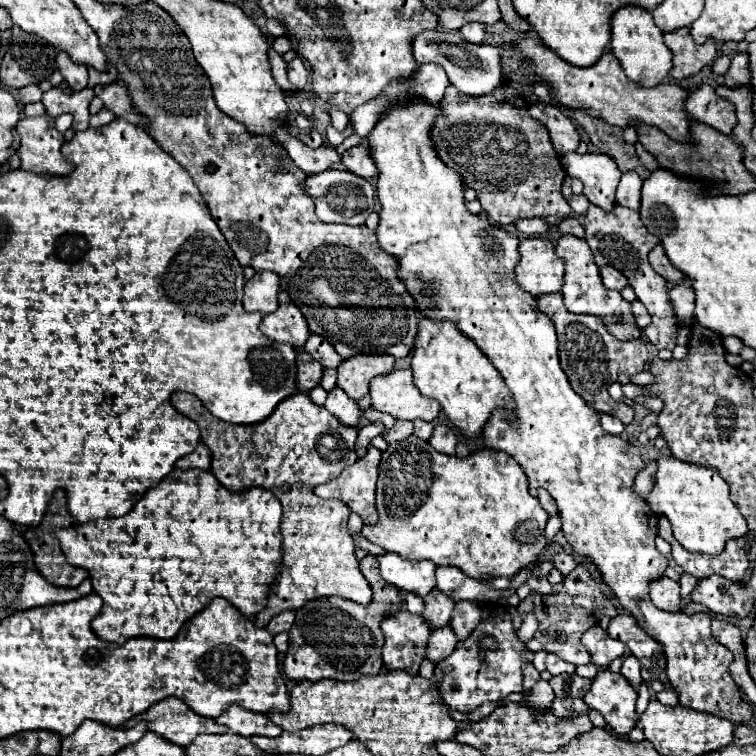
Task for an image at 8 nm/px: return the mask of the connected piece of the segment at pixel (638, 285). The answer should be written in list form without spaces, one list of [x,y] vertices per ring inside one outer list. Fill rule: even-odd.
[[[590,204],[586,216],[584,216],[584,228],[586,228],[586,242],[590,244],[590,250],[594,252],[594,260],[598,266],[614,266],[618,268],[626,278],[630,288],[636,292],[638,300],[646,306],[648,314],[652,316],[652,324],[648,324],[642,332],[646,336],[646,340],[650,344],[654,344],[654,348],[666,348],[666,350],[674,350],[676,346],[676,338],[678,338],[678,318],[674,314],[674,308],[668,300],[668,282],[652,270],[650,262],[648,262],[648,252],[660,244],[660,238],[650,234],[642,220],[640,214],[630,210],[630,208],[622,208],[616,206],[612,212],[604,212],[602,208]]]

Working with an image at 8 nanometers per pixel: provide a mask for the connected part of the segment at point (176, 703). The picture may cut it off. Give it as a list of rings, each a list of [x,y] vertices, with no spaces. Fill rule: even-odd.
[[[180,698],[160,700],[152,708],[148,708],[148,712],[140,714],[140,718],[148,722],[148,732],[154,732],[182,748],[188,746],[198,734],[226,732],[226,728],[216,724],[216,720],[194,714]]]

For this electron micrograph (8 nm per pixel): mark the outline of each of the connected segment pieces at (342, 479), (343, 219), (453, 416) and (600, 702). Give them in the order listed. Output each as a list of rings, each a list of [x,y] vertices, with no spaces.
[[[370,446],[364,458],[348,466],[336,480],[314,488],[314,494],[320,498],[336,498],[358,514],[364,524],[376,524],[378,512],[374,506],[374,488],[378,480],[378,464],[380,450]]]
[[[324,170],[320,174],[306,176],[304,180],[306,194],[316,204],[316,214],[322,222],[338,222],[348,226],[360,226],[368,218],[368,214],[374,212],[374,186],[352,174],[352,172],[340,172],[340,170]]]
[[[422,318],[412,352],[414,384],[424,396],[440,402],[446,418],[460,430],[462,436],[474,440],[482,434],[486,422],[496,408],[512,408],[512,394],[490,360],[478,350],[478,346],[464,338],[460,330],[448,320],[434,322]]]
[[[600,670],[592,680],[584,702],[588,708],[598,710],[618,736],[626,736],[634,728],[636,698],[638,694],[632,692],[632,686],[624,680],[622,674]]]

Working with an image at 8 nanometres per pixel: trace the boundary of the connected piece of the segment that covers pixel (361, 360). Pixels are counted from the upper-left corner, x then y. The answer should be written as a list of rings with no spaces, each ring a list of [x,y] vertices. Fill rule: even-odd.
[[[358,354],[348,360],[342,360],[338,366],[338,388],[342,388],[350,398],[360,400],[368,394],[370,380],[380,374],[394,370],[392,356],[368,356]]]

